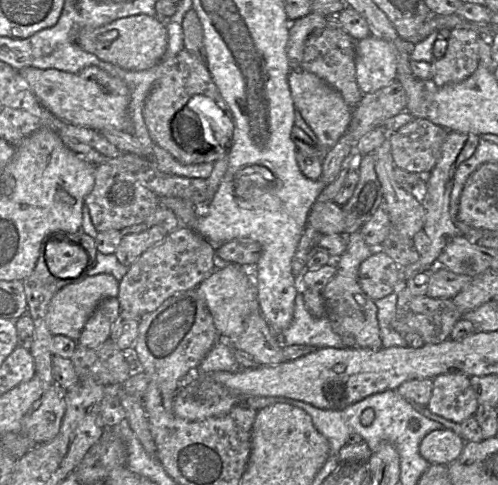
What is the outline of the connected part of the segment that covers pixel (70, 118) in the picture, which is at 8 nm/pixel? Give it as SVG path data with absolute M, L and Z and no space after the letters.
M89 66L77 73L68 73L27 67L19 70L19 74L28 83L40 104L58 119L98 132L107 128L131 132L132 125L128 115L129 89L121 79L104 70Z

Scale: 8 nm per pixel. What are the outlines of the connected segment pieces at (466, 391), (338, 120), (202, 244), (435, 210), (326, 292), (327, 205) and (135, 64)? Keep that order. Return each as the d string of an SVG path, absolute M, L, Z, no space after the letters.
M449 373L433 379L432 395L427 405L433 414L460 424L475 416L478 405L468 375Z
M291 71L288 76L288 84L294 106L317 136L317 144L324 151L332 148L347 131L353 108L347 105L336 89L311 72Z
M181 226L169 233L161 243L144 252L119 282L121 311L140 319L171 296L197 288L219 266L216 247L190 227Z
M449 131L441 147L440 156L432 171L425 176L424 190L420 193L422 207L425 212L423 230L430 239L427 251L420 255L418 261L401 268L401 283L413 277L415 274L433 268L438 265L438 258L447 243L457 236L464 236L460 229L453 223L450 215L450 196L453 188L454 175L459 165L469 159L479 144L481 137L474 133L462 133Z
M359 230L346 235L346 239L345 252L339 258L332 260L336 264L336 274L322 290L326 307L325 317L329 320L335 333L340 336L352 335L355 338L355 346L378 350L383 347L377 316L378 308L374 300L365 294L358 282L359 267L364 260L371 256L373 250L365 242Z
M316 200L307 217L307 225L322 235L343 234L344 217L340 205L333 201Z
M138 14L96 28L79 28L73 32L73 40L84 51L104 62L125 70L142 71L161 61L167 49L168 35L166 24L162 21L156 17Z

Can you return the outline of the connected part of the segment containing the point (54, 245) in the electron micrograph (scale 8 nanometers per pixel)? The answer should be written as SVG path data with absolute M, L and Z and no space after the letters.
M58 236L48 239L45 259L49 271L61 279L78 276L88 263L88 255L80 245Z

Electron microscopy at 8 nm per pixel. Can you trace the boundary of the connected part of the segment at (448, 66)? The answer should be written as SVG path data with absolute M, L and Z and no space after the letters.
M451 29L446 53L432 62L431 86L439 88L470 77L480 65L480 38L472 29Z

